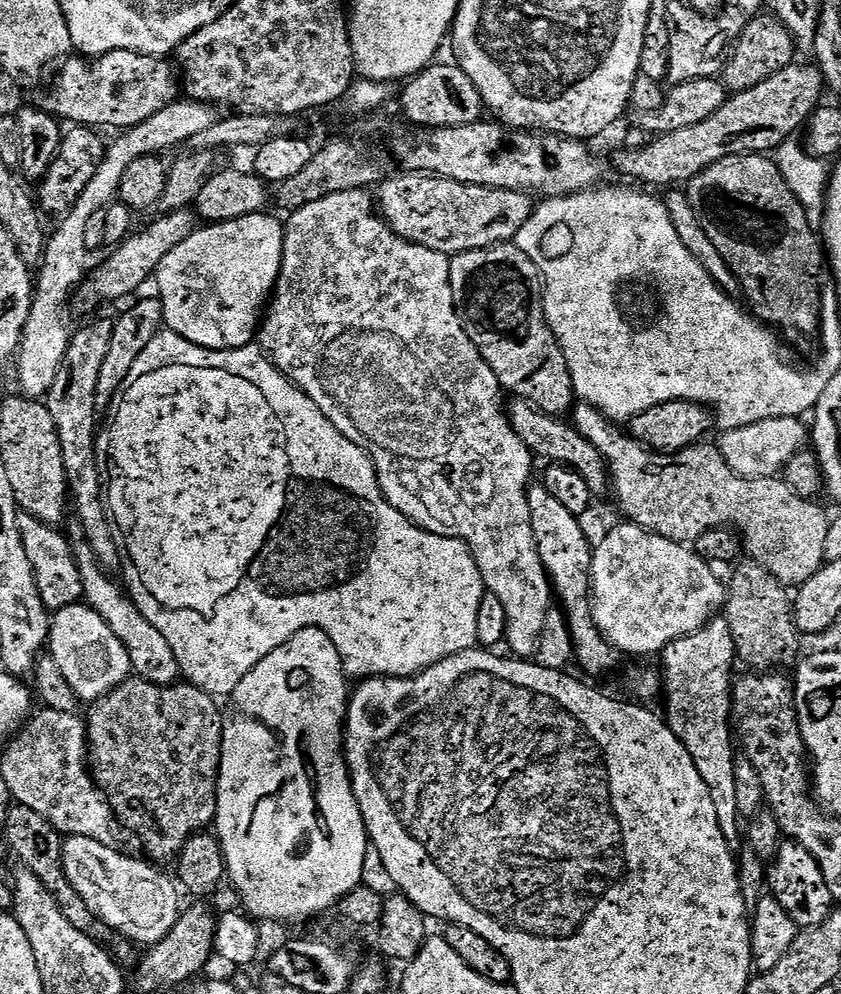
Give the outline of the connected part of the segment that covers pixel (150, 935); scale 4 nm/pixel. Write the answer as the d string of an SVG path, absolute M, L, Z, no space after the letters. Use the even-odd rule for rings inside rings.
M69 836L64 840L64 869L68 881L113 933L137 945L162 942L162 938L174 930L182 911L182 892L177 881L159 872L155 863L135 860L102 841L95 836Z

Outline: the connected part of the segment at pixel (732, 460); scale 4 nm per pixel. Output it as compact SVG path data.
M794 416L782 418L766 418L762 422L754 422L750 426L730 428L718 441L721 454L726 462L739 476L755 478L758 476L779 477L784 468L802 451L810 440L809 429L803 419Z

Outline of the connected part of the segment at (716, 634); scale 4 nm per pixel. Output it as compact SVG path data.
M713 618L694 634L673 640L662 653L662 701L668 707L666 723L684 746L690 750L702 780L714 798L714 811L718 814L718 826L730 845L742 840L742 817L738 810L735 764L738 748L734 743L734 709L732 667L738 664L734 634L727 618Z

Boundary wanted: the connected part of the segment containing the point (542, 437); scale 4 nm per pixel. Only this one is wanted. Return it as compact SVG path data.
M519 398L513 399L507 405L506 411L512 429L516 431L518 438L522 438L522 442L526 442L533 457L540 459L541 456L542 459L548 460L544 462L574 468L576 472L582 474L582 478L586 478L586 486L590 486L590 490L594 494L609 491L610 477L608 465L604 462L604 455L569 421L567 424L567 419L546 414L538 406Z

